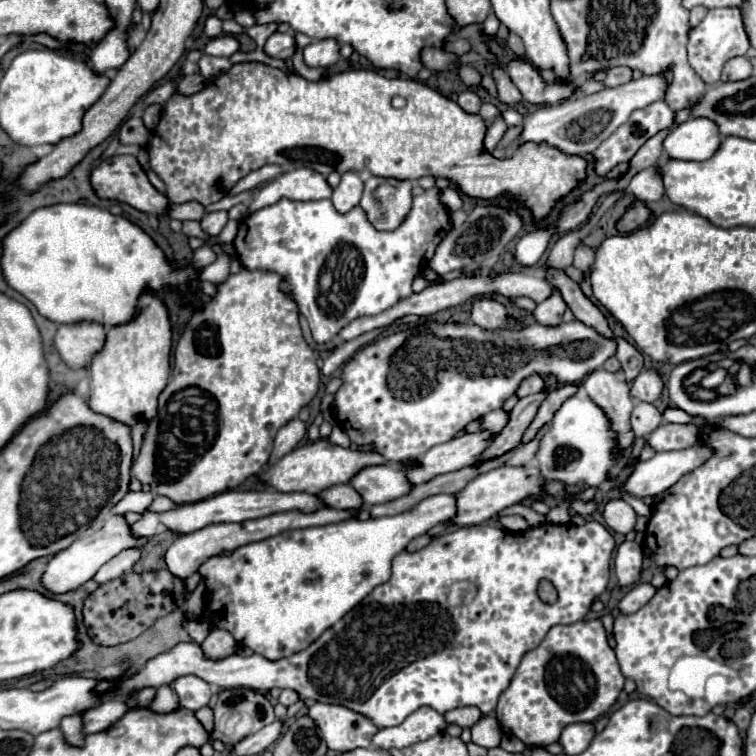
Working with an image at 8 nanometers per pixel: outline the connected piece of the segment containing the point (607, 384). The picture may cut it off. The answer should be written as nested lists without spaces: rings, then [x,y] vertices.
[[[596,369],[586,377],[584,391],[608,417],[610,429],[616,433],[618,449],[626,451],[628,447],[632,447],[636,439],[630,425],[630,413],[634,409],[634,403],[628,397],[626,381],[616,373]]]

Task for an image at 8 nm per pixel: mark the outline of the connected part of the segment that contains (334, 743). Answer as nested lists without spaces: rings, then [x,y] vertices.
[[[314,703],[308,717],[318,725],[328,749],[346,753],[358,747],[370,747],[378,727],[364,715],[350,711],[342,705]]]

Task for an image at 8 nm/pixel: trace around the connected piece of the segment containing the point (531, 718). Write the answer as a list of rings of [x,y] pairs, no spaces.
[[[600,619],[578,621],[572,625],[556,625],[548,631],[544,641],[536,649],[528,651],[522,657],[522,663],[516,669],[508,689],[500,695],[496,715],[502,723],[502,729],[506,733],[516,735],[522,743],[550,745],[560,739],[560,733],[566,725],[578,721],[596,721],[600,715],[604,715],[616,703],[622,685],[624,685],[624,677],[620,673],[616,655],[608,645],[606,629],[600,623]]]

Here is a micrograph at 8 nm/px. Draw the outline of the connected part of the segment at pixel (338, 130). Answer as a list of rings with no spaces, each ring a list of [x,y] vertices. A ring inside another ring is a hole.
[[[236,63],[232,65],[230,71],[222,73],[220,77],[216,77],[214,81],[210,81],[200,93],[196,95],[190,95],[190,97],[184,97],[184,95],[174,95],[172,99],[168,99],[168,103],[164,105],[164,109],[176,109],[176,125],[172,125],[172,119],[168,119],[168,129],[164,129],[162,125],[158,125],[154,131],[152,131],[152,137],[148,141],[148,151],[150,151],[150,167],[152,171],[164,181],[166,185],[166,195],[172,203],[186,203],[186,201],[198,201],[202,203],[204,207],[210,205],[210,203],[216,203],[220,201],[228,189],[232,189],[232,185],[242,179],[244,175],[248,175],[250,171],[254,169],[260,169],[262,165],[268,165],[268,163],[276,163],[284,169],[294,169],[294,167],[310,167],[310,169],[316,169],[318,173],[322,175],[330,175],[332,171],[336,173],[346,173],[346,171],[370,171],[372,175],[376,177],[392,177],[392,179],[420,179],[420,177],[444,177],[448,181],[452,181],[460,193],[472,197],[472,199],[484,199],[484,201],[492,201],[496,197],[506,197],[508,201],[516,201],[520,203],[522,207],[526,207],[532,215],[532,221],[538,223],[542,221],[544,217],[548,217],[554,209],[554,205],[566,197],[570,191],[574,191],[578,187],[580,181],[586,179],[586,159],[582,159],[580,155],[568,155],[548,143],[522,143],[520,147],[514,149],[514,153],[506,159],[496,159],[492,153],[486,151],[484,147],[484,137],[486,137],[486,129],[488,125],[484,123],[484,119],[480,115],[472,115],[472,113],[466,113],[456,101],[444,97],[442,93],[438,93],[436,89],[424,85],[424,83],[418,83],[414,79],[388,79],[376,71],[370,71],[370,69],[360,69],[360,71],[344,71],[344,73],[336,73],[336,75],[330,75],[330,77],[324,77],[322,81],[306,81],[302,79],[298,73],[284,73],[282,69],[276,69],[276,67],[270,67],[270,65],[264,65],[264,63]]]

